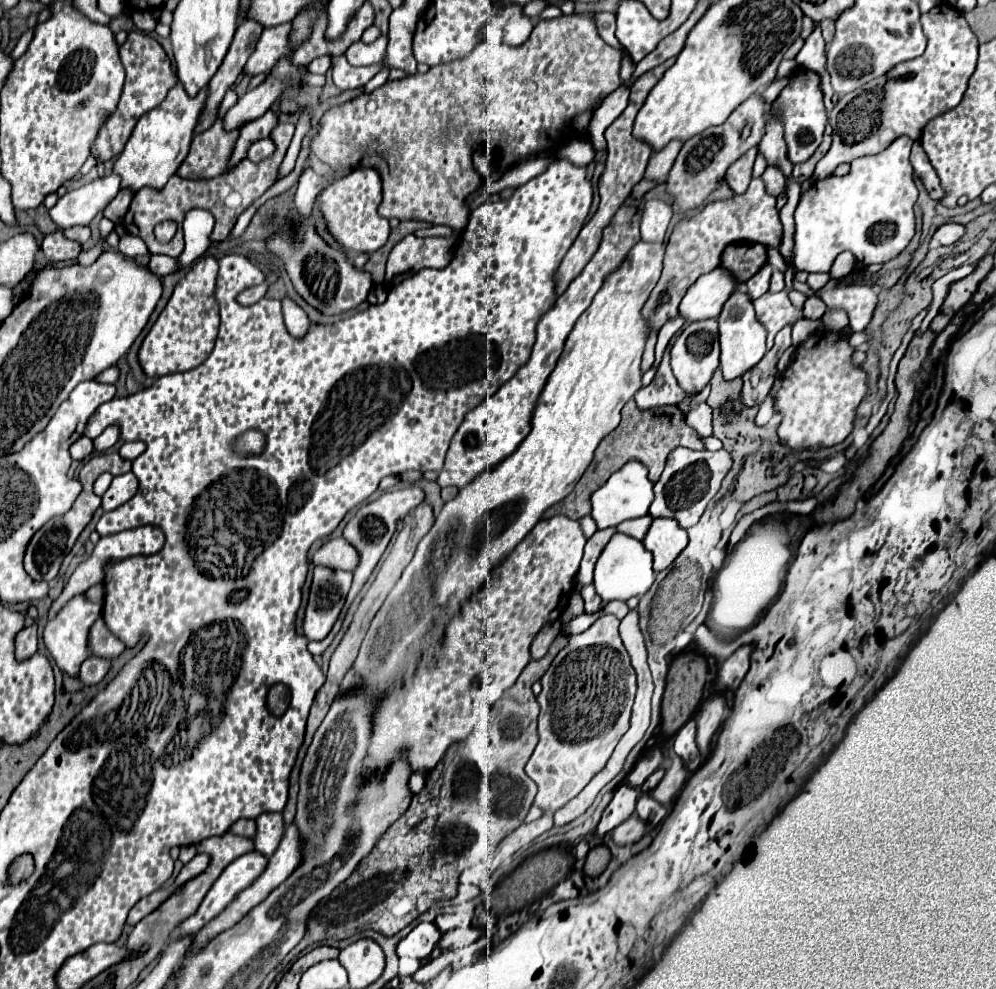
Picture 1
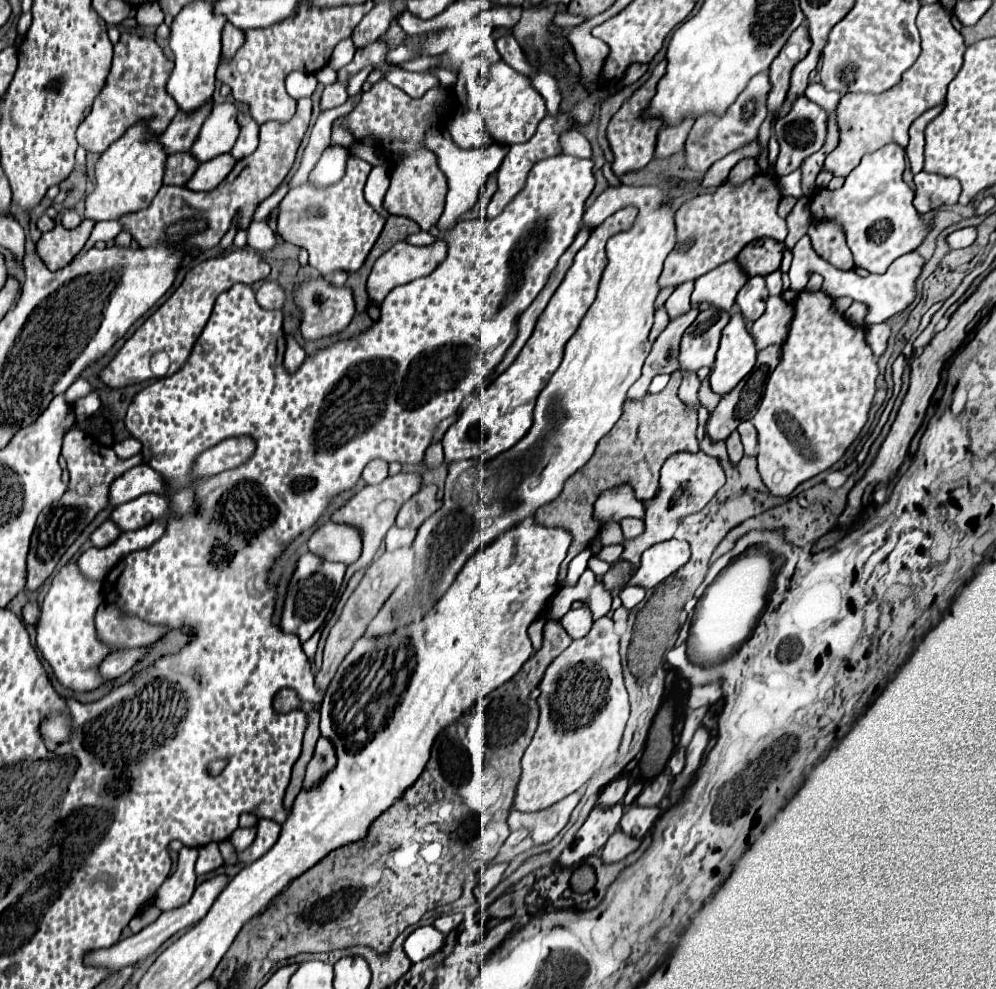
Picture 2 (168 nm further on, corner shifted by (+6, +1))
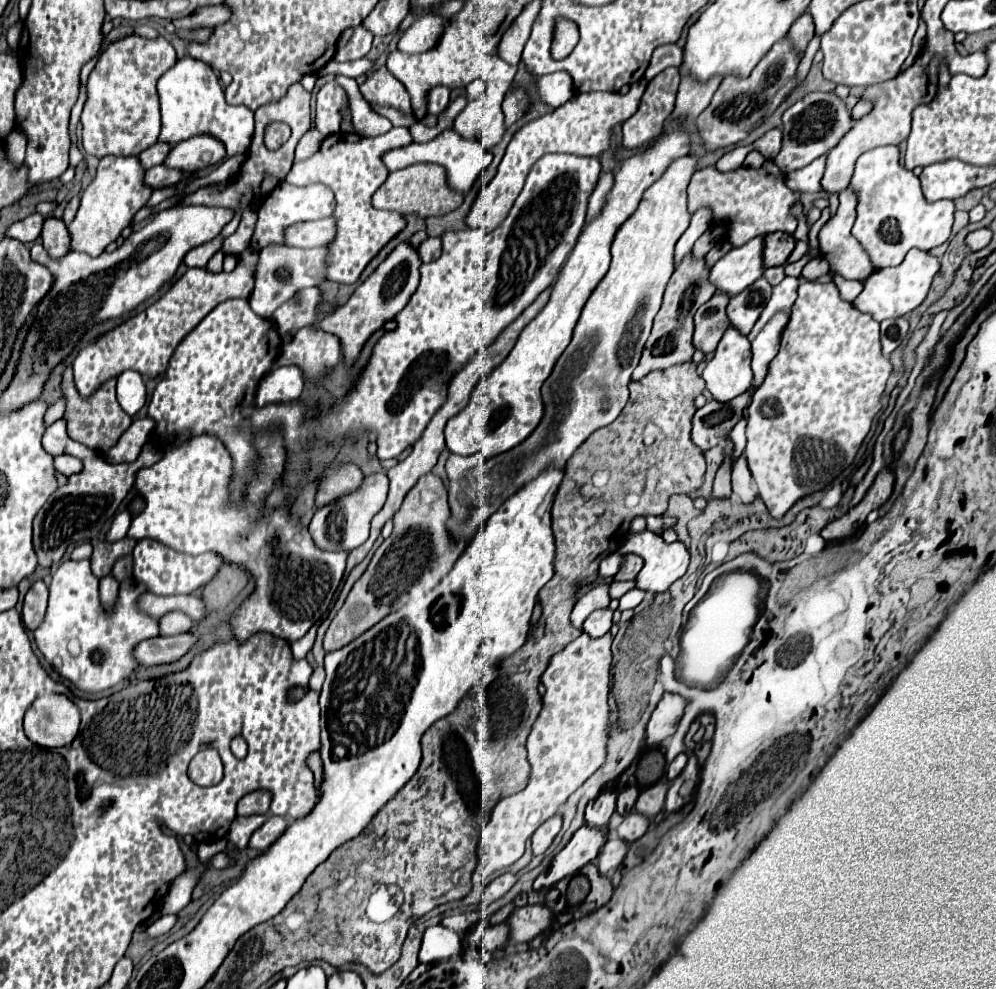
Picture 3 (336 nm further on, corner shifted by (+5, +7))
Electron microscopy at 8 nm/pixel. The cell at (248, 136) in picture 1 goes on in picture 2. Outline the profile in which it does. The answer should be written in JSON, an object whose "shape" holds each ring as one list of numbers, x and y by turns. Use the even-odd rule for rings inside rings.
{"shape":[[223,153,207,163,201,163,197,167,197,171,193,173,193,177,187,181,187,187,195,189,195,191,213,189,227,177,227,173,233,169,233,165,235,165,235,159,231,159,229,153]]}

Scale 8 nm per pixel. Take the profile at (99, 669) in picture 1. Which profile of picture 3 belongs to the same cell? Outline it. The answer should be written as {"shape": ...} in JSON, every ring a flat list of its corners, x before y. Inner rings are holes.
{"shape":[[184,633,184,635,176,635,176,637,152,637,152,639,144,639,140,641,132,655,140,665,160,665,160,663,172,663,176,659,180,659,194,643,194,635]]}

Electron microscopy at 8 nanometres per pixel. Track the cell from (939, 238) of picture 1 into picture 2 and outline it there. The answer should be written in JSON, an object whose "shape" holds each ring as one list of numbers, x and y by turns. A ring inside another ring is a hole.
{"shape":[[975,227,959,229,959,231,955,231,955,233,951,233,951,235,947,237,951,249,965,249,965,247,969,247,971,243,975,243,975,239,977,239]]}

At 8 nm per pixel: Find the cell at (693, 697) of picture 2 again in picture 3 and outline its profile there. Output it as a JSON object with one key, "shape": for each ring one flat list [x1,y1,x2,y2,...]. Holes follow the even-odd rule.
{"shape":[[664,693,658,709,652,713,648,727,646,727,646,745,648,747,662,747,666,737,674,735,678,721,684,715,688,701,676,693]]}

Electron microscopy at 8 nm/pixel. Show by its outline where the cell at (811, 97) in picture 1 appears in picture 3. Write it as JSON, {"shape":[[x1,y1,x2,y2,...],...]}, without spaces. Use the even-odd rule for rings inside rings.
{"shape":[[808,93,804,99,794,103,782,115,784,137,782,137,782,149,776,155,776,165,784,173,792,173,796,169,806,167,816,157,828,153,850,127,852,127,850,111,846,109,842,99,838,99,832,93]]}

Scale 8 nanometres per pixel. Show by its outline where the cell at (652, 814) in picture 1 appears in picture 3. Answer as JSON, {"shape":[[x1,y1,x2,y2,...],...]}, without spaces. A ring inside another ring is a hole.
{"shape":[[630,811,630,813,624,817,624,821,618,825,616,833,618,833,620,839,632,843,632,841,640,839,640,837,646,833,648,825,650,825,650,819,648,819,646,815,642,815,642,813,638,813,638,811]]}

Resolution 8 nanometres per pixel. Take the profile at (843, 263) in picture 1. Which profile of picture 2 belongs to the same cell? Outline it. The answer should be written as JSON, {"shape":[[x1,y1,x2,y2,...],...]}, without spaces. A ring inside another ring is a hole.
{"shape":[[827,219,813,221,807,235,811,237,811,245,821,259,829,261,833,267,837,267,841,271,855,269,851,251,845,245,843,227,839,227,839,223,827,221]]}

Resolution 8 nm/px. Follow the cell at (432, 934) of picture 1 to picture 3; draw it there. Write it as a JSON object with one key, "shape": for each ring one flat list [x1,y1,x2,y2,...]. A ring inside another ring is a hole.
{"shape":[[434,925,424,931,422,947,420,947,420,963,434,963,448,957,458,957,462,953,460,947,460,935,442,927]]}

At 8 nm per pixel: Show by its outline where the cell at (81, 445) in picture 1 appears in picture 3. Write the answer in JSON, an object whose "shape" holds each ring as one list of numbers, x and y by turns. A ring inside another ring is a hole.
{"shape":[[60,455,60,457,54,457,54,467,58,473,64,473,66,477,70,477,72,473,78,473,78,469,82,467,82,461,70,455]]}

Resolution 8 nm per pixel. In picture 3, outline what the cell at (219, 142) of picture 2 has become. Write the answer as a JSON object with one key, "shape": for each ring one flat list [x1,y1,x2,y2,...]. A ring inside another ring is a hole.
{"shape":[[196,135,180,145,174,145,164,165,182,169,184,173,192,173,204,169,208,165,216,165,226,157,224,143,212,135]]}

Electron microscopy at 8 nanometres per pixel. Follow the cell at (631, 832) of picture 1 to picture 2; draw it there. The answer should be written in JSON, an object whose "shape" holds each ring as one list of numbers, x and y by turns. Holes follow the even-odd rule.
{"shape":[[615,831,609,841,605,843,603,851,601,851,601,861,603,863,617,863,621,859,625,859,627,855,631,855,635,849,639,847,639,841,637,839,631,839,629,835,623,835,621,831]]}

